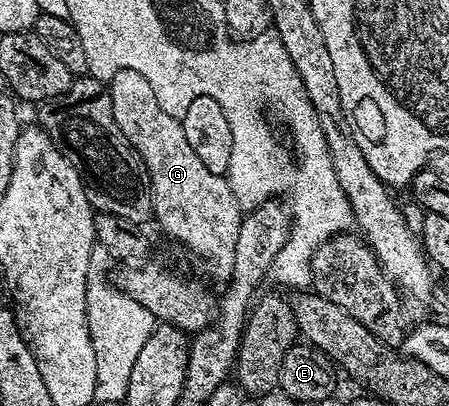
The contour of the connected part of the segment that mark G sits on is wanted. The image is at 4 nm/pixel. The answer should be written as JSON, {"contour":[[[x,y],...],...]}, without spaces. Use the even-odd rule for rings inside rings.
{"contour":[[[123,69],[113,75],[107,82],[106,95],[112,104],[112,114],[122,131],[122,135],[132,144],[136,154],[146,163],[150,183],[152,184],[152,211],[155,224],[160,224],[174,240],[185,245],[200,261],[209,265],[208,273],[217,277],[220,283],[227,282],[232,276],[234,267],[234,247],[238,244],[238,227],[242,220],[242,210],[234,199],[234,191],[228,186],[227,176],[206,171],[194,155],[190,143],[186,143],[186,135],[181,118],[166,115],[162,111],[162,103],[158,103],[158,95],[154,95],[154,87],[138,71]]]}

